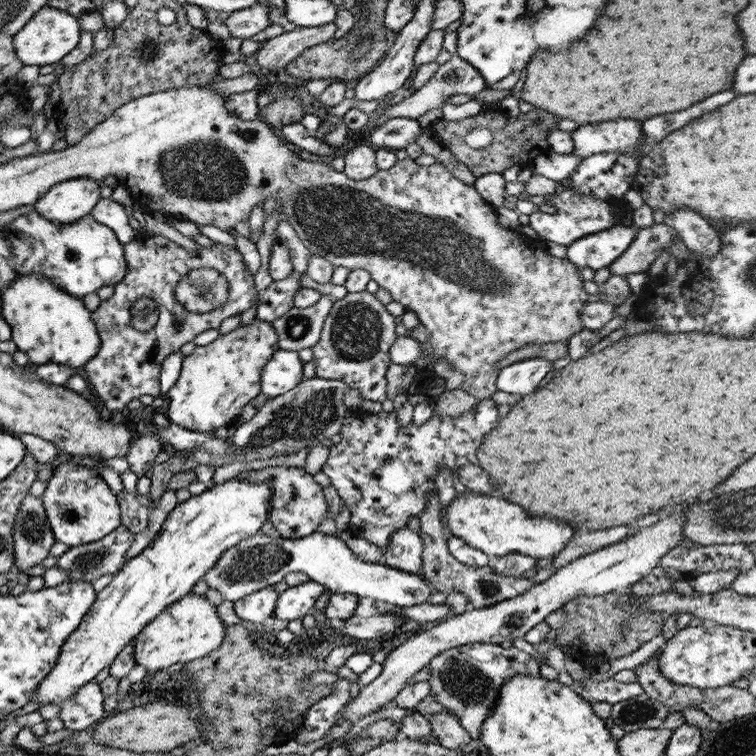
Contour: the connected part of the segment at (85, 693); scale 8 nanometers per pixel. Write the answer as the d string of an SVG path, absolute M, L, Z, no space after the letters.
M94 679L80 686L74 691L70 699L60 704L61 710L58 714L64 723L64 728L70 730L85 730L92 727L96 722L104 718L104 693L101 691L100 683Z

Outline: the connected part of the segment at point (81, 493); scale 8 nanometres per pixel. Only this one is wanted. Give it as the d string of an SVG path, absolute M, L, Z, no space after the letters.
M78 462L60 464L53 469L52 478L41 496L45 516L54 538L70 547L102 540L122 524L119 499L94 467Z

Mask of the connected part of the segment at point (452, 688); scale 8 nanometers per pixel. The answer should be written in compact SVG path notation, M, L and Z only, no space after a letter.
M477 643L450 648L434 656L428 668L430 678L427 681L432 694L444 708L456 714L460 724L475 740L480 739L480 726L496 706L500 688L506 680L510 680L516 674L541 676L538 662L510 644Z

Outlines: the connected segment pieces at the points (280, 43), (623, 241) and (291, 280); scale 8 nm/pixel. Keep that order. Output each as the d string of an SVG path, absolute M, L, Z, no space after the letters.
M334 24L318 27L296 26L280 36L268 39L256 54L264 70L284 70L306 49L322 44L335 35Z
M614 225L596 234L588 234L566 246L566 258L581 269L589 266L596 272L622 256L636 240L639 229L635 225Z
M292 272L292 275L282 280L272 281L260 292L256 317L262 321L272 322L294 307L295 294L301 289L302 276L301 273Z

